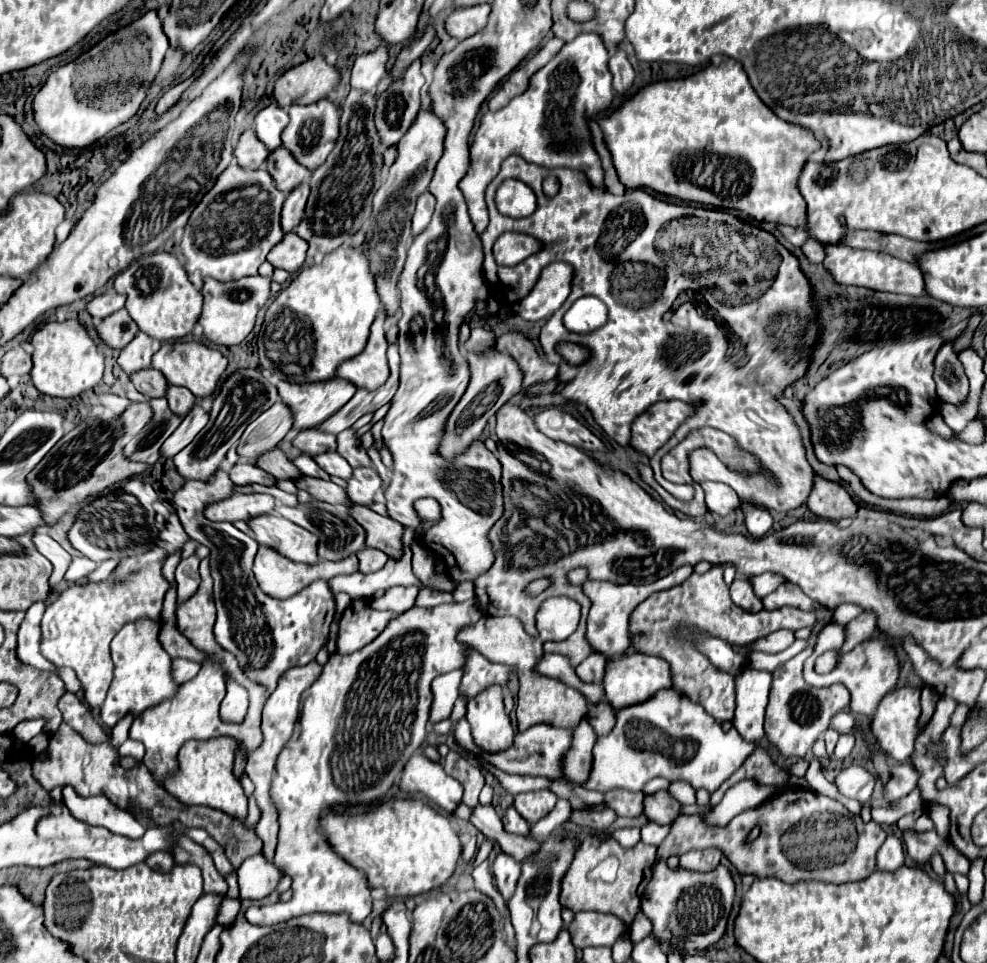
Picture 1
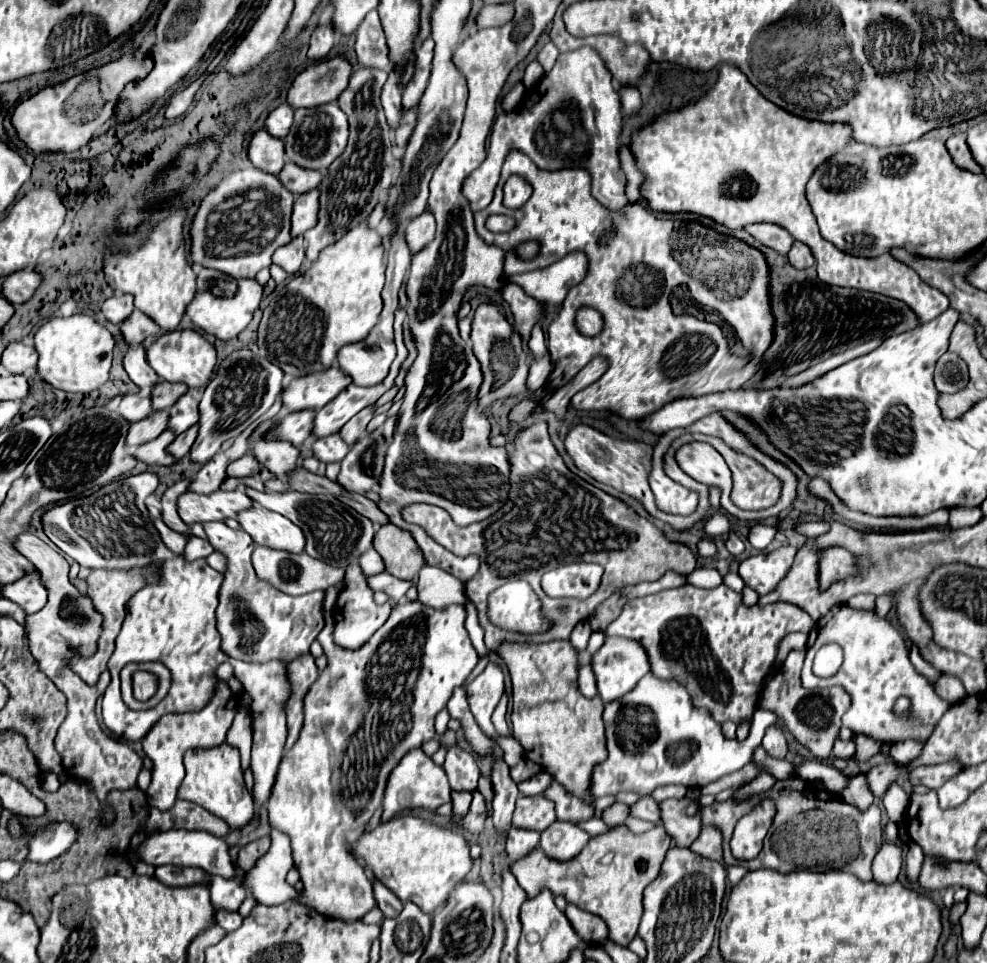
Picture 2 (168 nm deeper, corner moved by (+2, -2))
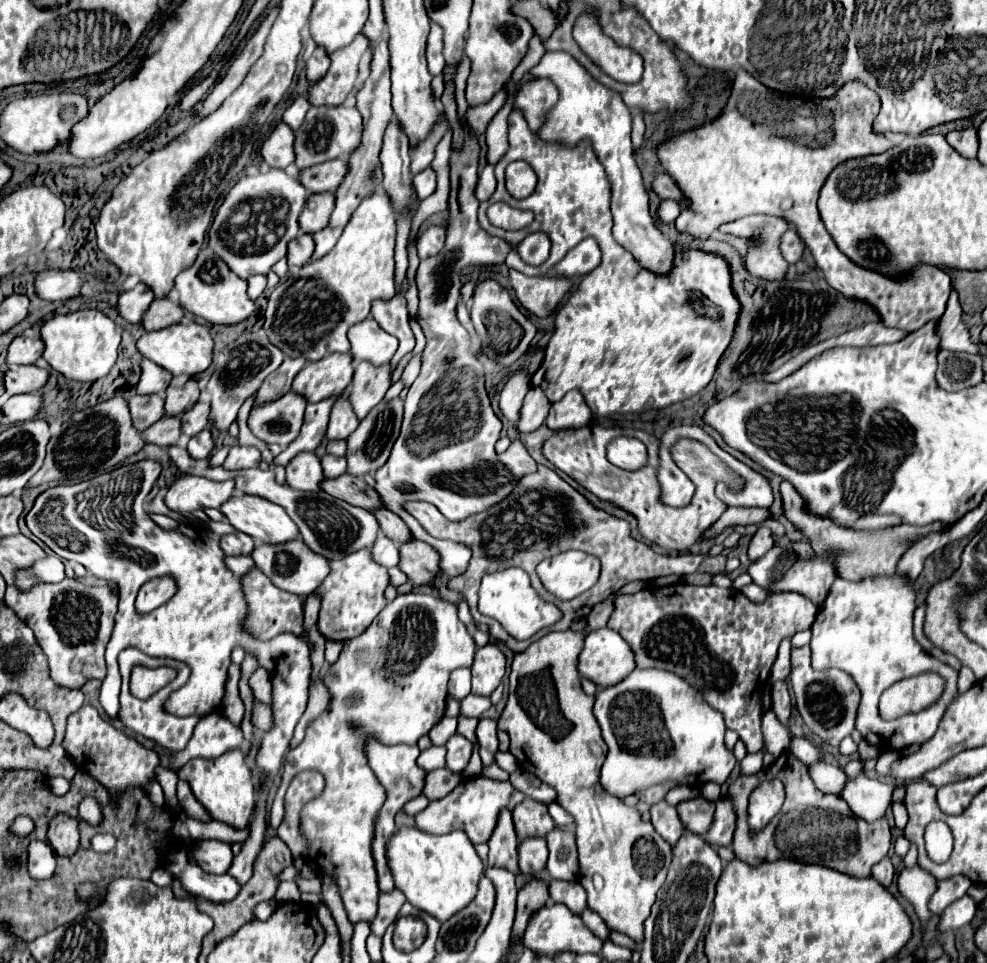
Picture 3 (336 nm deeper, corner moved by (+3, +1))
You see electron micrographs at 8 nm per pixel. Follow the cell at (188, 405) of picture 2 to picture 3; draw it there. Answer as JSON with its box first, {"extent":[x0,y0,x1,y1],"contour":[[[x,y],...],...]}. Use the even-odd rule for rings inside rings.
{"extent":[176,402,209,448],"contour":[[[197,402],[193,408],[189,408],[181,420],[183,420],[183,434],[181,434],[176,445],[181,446],[181,448],[187,447],[187,443],[191,436],[197,436],[197,432],[209,428],[209,404],[205,402]]]}

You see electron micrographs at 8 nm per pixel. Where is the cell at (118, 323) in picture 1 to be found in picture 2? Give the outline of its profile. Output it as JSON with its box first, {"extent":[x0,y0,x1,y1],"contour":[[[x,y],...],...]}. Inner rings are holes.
{"extent":[120,309,158,345],"contour":[[[134,309],[130,319],[126,319],[126,323],[120,325],[120,333],[128,345],[138,345],[156,331],[158,331],[158,325],[138,309]]]}

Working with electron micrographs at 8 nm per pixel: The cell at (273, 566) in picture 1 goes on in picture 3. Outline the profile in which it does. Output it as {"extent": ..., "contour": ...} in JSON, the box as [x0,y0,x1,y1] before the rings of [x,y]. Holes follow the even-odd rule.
{"extent":[253,538,329,596],"contour":[[[301,538],[297,540],[289,540],[285,544],[259,544],[253,550],[253,560],[257,564],[257,568],[281,590],[287,590],[291,594],[297,596],[309,596],[329,574],[329,564],[323,556],[315,554],[313,550],[309,550],[305,546],[305,542]]]}

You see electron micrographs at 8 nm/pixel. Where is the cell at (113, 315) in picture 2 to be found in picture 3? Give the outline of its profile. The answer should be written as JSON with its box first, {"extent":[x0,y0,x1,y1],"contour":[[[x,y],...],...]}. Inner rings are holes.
{"extent":[117,284,155,324],"contour":[[[137,284],[133,290],[127,290],[119,296],[117,310],[125,320],[129,320],[133,324],[139,324],[153,300],[155,300],[153,290],[145,288],[145,284]]]}

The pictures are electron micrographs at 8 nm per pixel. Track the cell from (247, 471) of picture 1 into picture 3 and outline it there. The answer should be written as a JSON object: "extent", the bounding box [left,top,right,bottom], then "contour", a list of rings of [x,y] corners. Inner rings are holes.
{"extent":[223,446,261,470],"contour":[[[233,446],[223,466],[227,470],[241,470],[241,468],[257,468],[259,462],[261,452],[255,446]]]}

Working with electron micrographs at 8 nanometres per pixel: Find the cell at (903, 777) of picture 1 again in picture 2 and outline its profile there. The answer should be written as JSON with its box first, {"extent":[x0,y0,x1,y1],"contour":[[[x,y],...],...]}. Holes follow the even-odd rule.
{"extent":[910,763,962,789],"contour":[[[942,763],[942,765],[918,765],[910,771],[910,785],[918,787],[930,787],[930,789],[938,789],[944,781],[948,781],[952,775],[956,775],[962,769],[960,763]]]}

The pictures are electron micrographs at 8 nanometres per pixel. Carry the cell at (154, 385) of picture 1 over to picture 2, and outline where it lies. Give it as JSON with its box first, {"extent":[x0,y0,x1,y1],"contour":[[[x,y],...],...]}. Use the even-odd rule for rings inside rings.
{"extent":[152,383,188,411],"contour":[[[156,383],[152,387],[152,407],[154,411],[160,411],[160,409],[170,409],[180,395],[184,395],[188,391],[188,387],[184,383]]]}

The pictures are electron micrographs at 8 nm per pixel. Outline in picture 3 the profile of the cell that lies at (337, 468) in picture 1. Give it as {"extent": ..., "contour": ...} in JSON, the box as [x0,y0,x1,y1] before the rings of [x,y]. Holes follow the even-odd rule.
{"extent":[327,392,359,440],"contour":[[[343,392],[331,410],[331,422],[327,428],[327,438],[329,440],[347,438],[357,426],[359,426],[359,418],[349,404],[349,394]]]}

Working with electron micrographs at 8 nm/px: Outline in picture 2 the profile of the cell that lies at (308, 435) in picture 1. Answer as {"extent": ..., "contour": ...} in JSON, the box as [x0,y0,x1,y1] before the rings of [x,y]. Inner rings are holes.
{"extent":[274,411,314,447],"contour":[[[298,411],[290,413],[280,419],[274,439],[284,439],[290,441],[294,447],[300,447],[312,439],[312,425],[314,425],[314,411]]]}

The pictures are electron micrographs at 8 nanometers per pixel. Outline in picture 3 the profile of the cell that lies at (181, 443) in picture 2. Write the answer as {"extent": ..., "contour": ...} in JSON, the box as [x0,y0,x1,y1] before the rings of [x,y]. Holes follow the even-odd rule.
{"extent":[187,430,215,460],"contour":[[[203,430],[201,434],[193,436],[189,440],[189,446],[187,446],[191,458],[197,458],[197,460],[203,460],[203,458],[209,458],[211,452],[215,450],[215,442],[213,442],[213,434],[211,430]]]}

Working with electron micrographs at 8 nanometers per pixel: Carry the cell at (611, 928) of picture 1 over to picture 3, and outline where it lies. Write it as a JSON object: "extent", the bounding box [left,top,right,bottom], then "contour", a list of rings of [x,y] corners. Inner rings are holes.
{"extent":[549,880,587,914],"contour":[[[551,880],[549,882],[549,896],[555,902],[565,904],[573,914],[581,914],[581,910],[587,908],[585,902],[585,890],[577,880]]]}

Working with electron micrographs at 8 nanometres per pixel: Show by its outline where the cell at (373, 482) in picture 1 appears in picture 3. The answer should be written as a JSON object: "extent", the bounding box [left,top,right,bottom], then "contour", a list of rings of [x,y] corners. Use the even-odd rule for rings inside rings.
{"extent":[347,396,405,476],"contour":[[[397,396],[393,400],[381,400],[359,424],[355,432],[347,436],[347,472],[353,476],[365,476],[375,474],[379,466],[383,466],[391,454],[391,448],[399,436],[401,420],[403,420],[403,404],[405,398]]]}

